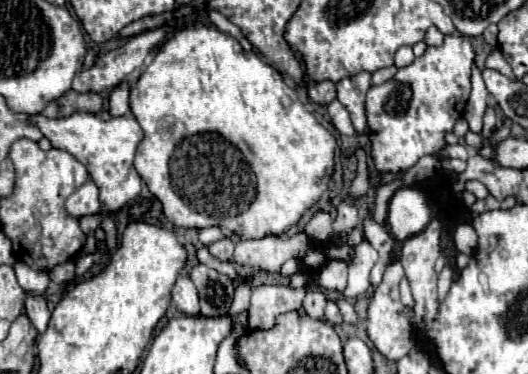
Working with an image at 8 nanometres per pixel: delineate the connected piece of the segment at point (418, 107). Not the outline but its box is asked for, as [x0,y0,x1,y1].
[366,35,474,173]

